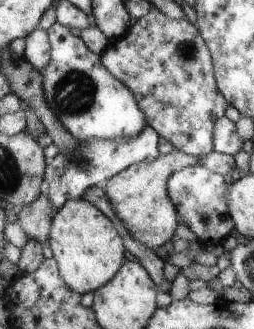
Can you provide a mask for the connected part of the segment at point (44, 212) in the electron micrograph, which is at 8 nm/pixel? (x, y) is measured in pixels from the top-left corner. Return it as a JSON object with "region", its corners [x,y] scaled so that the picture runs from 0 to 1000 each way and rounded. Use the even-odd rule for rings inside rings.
{"region":[[[173,587],[134,614],[79,629],[67,638],[67,669],[118,726],[181,739],[201,702],[201,669],[220,641],[197,599]]]}

